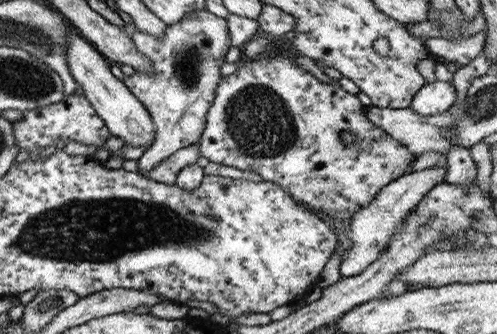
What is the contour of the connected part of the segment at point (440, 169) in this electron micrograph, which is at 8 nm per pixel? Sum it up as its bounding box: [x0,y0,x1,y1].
[339,162,447,277]

